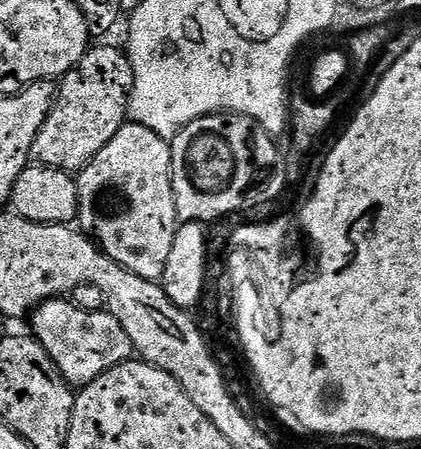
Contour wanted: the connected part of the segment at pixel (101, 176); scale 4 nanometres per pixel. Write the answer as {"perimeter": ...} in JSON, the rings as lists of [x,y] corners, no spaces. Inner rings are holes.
{"perimeter":[[[125,122],[112,140],[107,143],[86,171],[106,184],[120,186],[121,190],[136,196],[130,212],[119,216],[109,224],[99,226],[94,232],[104,254],[138,277],[157,281],[163,280],[168,258],[176,247],[176,227],[181,226],[172,188],[173,144],[158,133],[143,127],[141,123]],[[100,238],[100,239],[99,239]]]}

